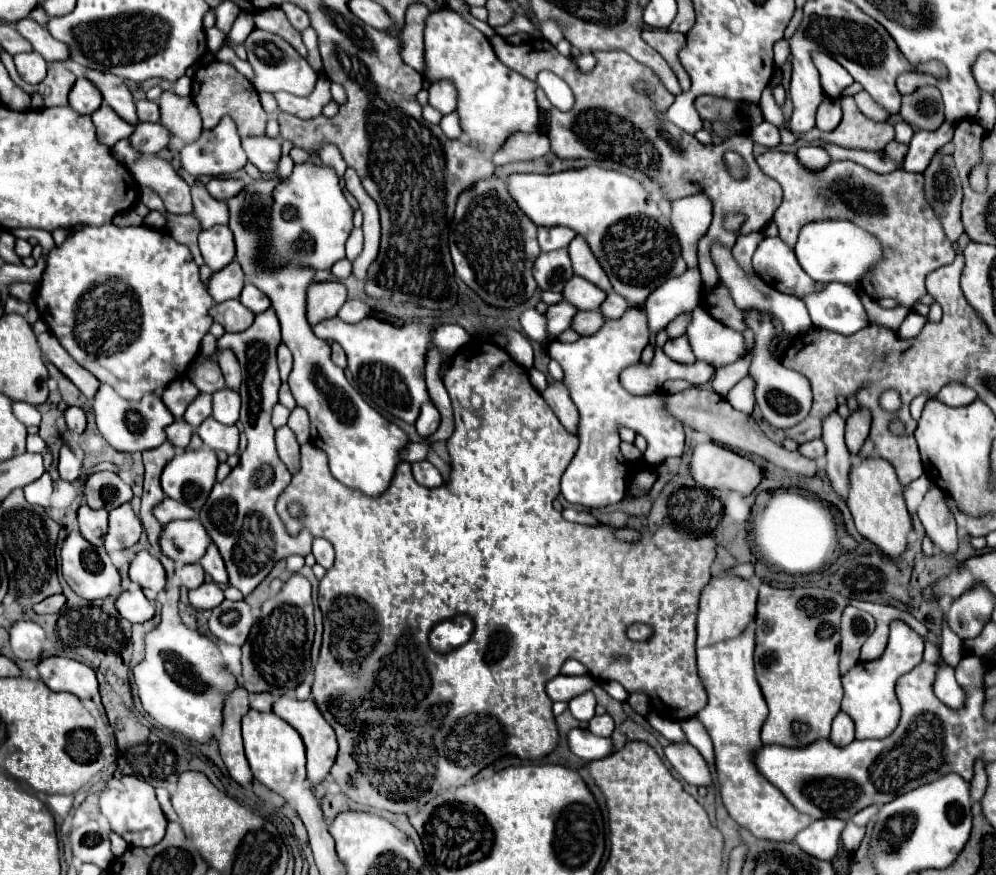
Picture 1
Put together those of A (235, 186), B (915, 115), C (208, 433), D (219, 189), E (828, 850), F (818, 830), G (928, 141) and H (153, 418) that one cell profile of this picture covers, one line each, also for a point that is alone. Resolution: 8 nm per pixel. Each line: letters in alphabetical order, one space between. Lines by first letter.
A D
B
C
E F
G
H

